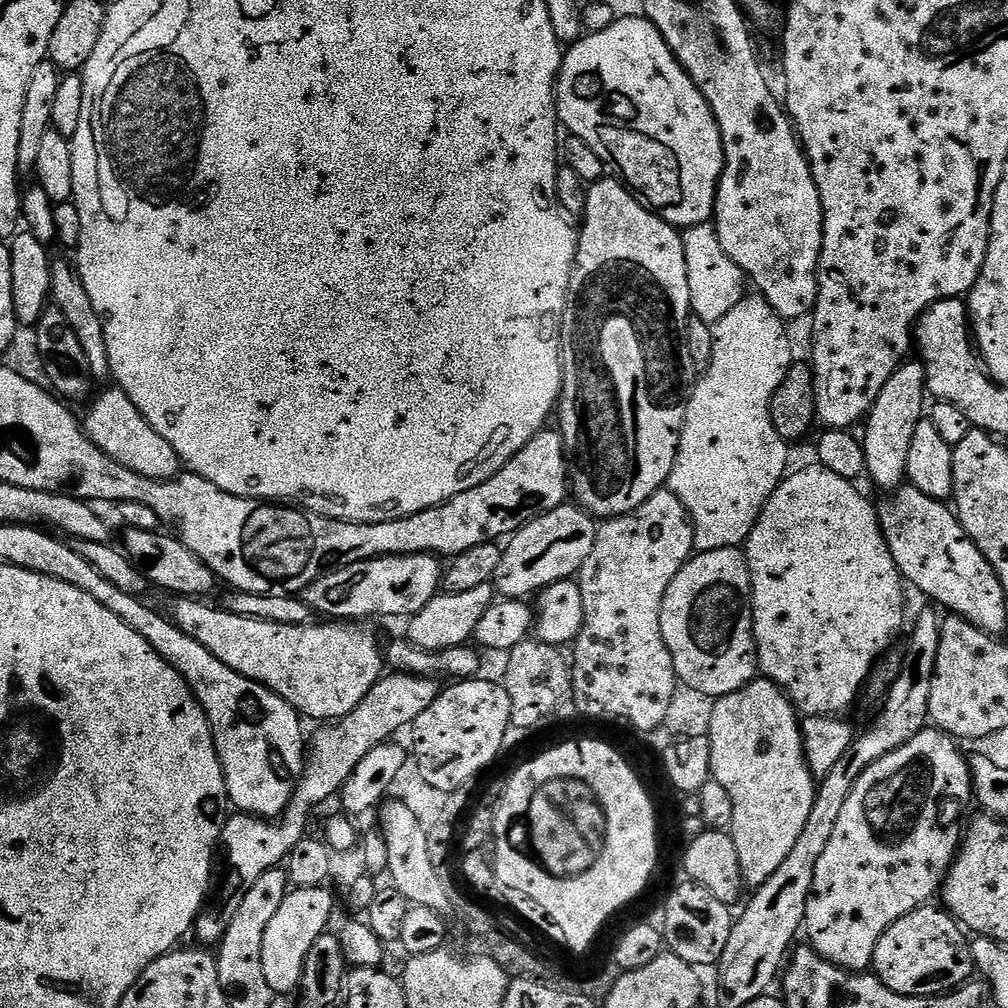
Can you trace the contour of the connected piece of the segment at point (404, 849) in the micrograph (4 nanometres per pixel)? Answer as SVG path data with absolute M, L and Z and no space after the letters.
M385 799L378 809L380 820L384 823L382 835L388 851L387 875L392 875L391 887L398 889L408 899L409 905L426 906L441 914L447 913L448 888L440 881L441 873L430 862L430 850L426 846L428 828L420 825L418 817L412 813L408 804L400 800Z

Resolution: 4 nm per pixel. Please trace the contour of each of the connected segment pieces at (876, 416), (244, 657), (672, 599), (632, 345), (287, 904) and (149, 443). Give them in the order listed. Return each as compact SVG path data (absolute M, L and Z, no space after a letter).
M905 362L898 370L894 370L894 374L890 374L890 382L882 386L874 406L867 414L863 425L864 436L862 434L866 476L883 490L895 490L905 483L910 462L910 441L914 439L914 430L918 430L918 422L926 416L924 400L926 401L924 365Z
M196 598L173 599L170 619L194 642L202 642L214 658L226 662L230 670L238 670L251 680L264 684L271 692L283 696L293 708L301 714L306 714L312 720L320 722L335 722L343 720L349 712L356 709L356 704L362 702L364 695L370 691L373 683L381 679L382 644L372 640L368 632L364 632L364 624L360 622L309 622L307 624L275 624L269 620L255 620L239 616L225 610L223 607L211 608L208 602L201 602Z
M743 547L738 548L711 548L708 552L693 555L692 559L685 564L684 569L670 582L666 590L666 598L662 602L662 618L660 619L662 638L670 650L670 658L674 662L676 679L685 689L701 692L713 698L719 698L726 694L734 694L742 686L746 686L751 680L757 679L758 661L756 658L756 636L752 633L752 579L748 569L748 558Z
M605 178L587 189L585 208L582 213L584 225L579 225L576 241L576 264L568 287L568 304L564 307L564 324L560 327L560 357L564 367L564 386L560 390L558 431L564 439L564 454L568 457L570 469L570 492L575 503L593 518L611 518L633 512L646 498L661 491L668 483L668 475L676 461L676 451L680 445L680 431L688 409L688 398L698 379L698 369L686 350L686 330L688 317L692 315L690 306L690 282L686 282L686 250L681 229L668 224L650 209L643 208L632 197L631 192L616 178Z
M293 887L288 897L282 902L282 907L274 913L270 926L266 926L266 938L262 938L262 974L266 974L266 982L270 982L273 993L294 993L301 987L303 978L304 959L310 953L310 948L318 938L329 931L328 923L332 920L332 896L327 892L327 887L315 888Z
M109 386L100 397L91 401L92 409L82 423L88 437L97 444L105 454L114 458L114 462L122 462L122 466L130 466L138 474L155 480L172 480L181 475L182 465L174 446L142 418L138 406L130 402L130 398L121 388Z

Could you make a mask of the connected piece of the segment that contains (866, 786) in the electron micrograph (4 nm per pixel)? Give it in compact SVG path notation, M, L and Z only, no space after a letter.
M925 726L906 746L898 746L886 758L878 758L869 766L854 782L854 790L850 790L850 798L846 798L846 806L842 806L842 815L838 817L838 822L834 826L834 834L830 838L826 850L822 853L822 858L818 858L818 870L814 870L814 886L810 898L806 902L806 914L804 915L803 931L808 932L807 943L823 960L828 960L834 966L844 969L845 972L868 972L872 966L874 958L874 946L878 946L878 938L882 938L884 931L898 918L910 914L916 908L923 908L929 903L932 895L939 893L942 888L942 881L947 873L948 867L956 859L957 851L962 843L961 829L944 829L944 824L940 821L940 803L943 800L969 800L973 799L972 775L968 769L968 756L960 753L961 745L953 740L951 736L941 732L938 728Z

